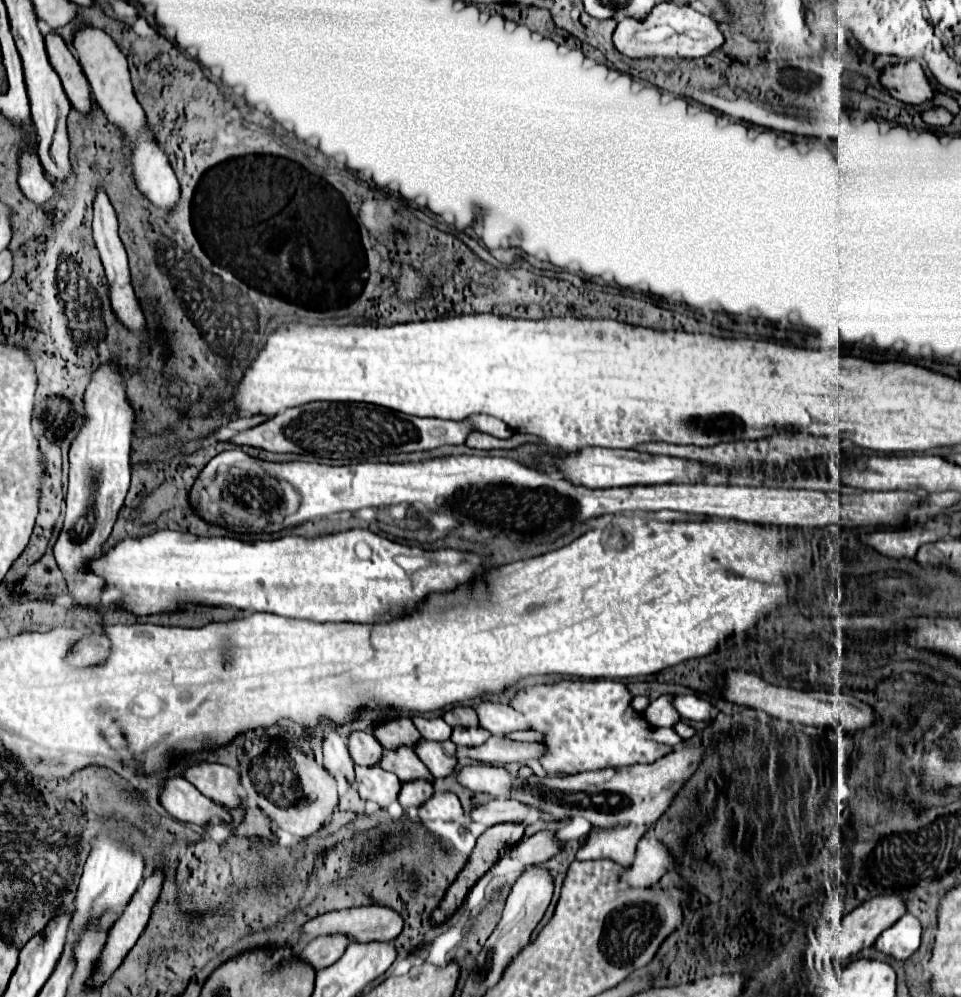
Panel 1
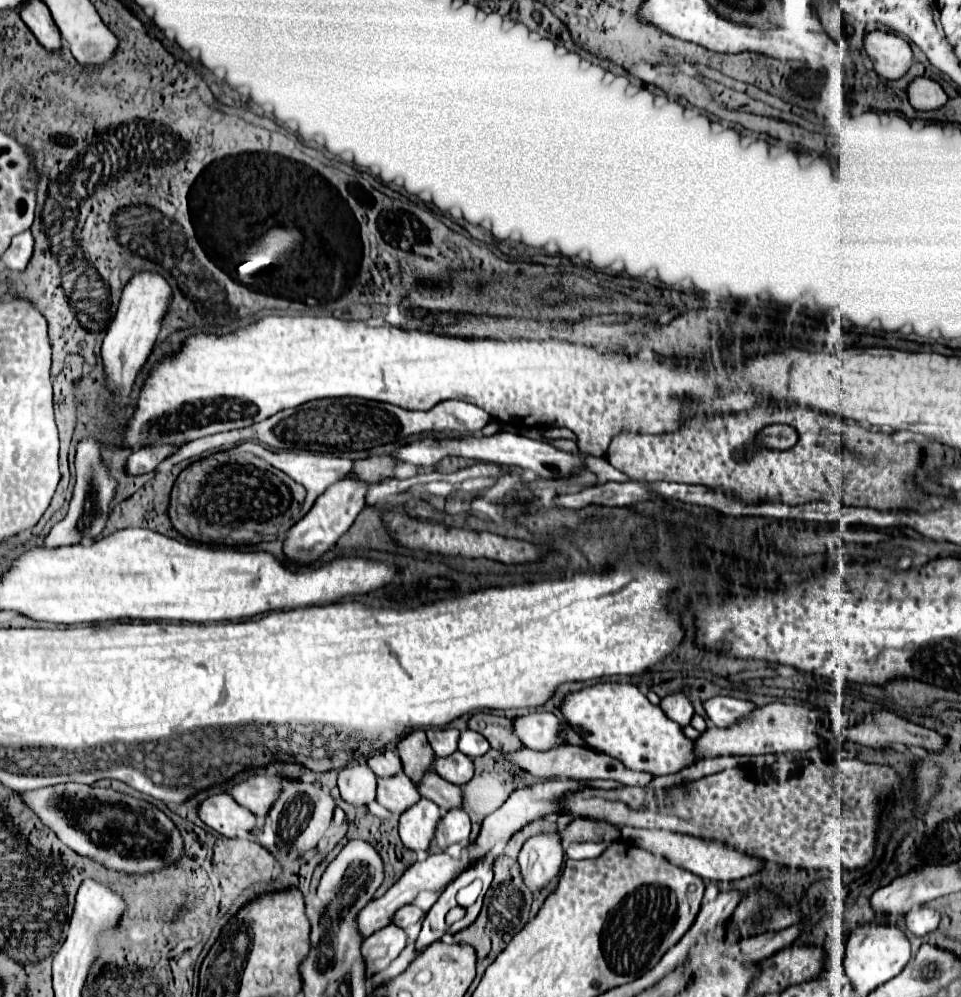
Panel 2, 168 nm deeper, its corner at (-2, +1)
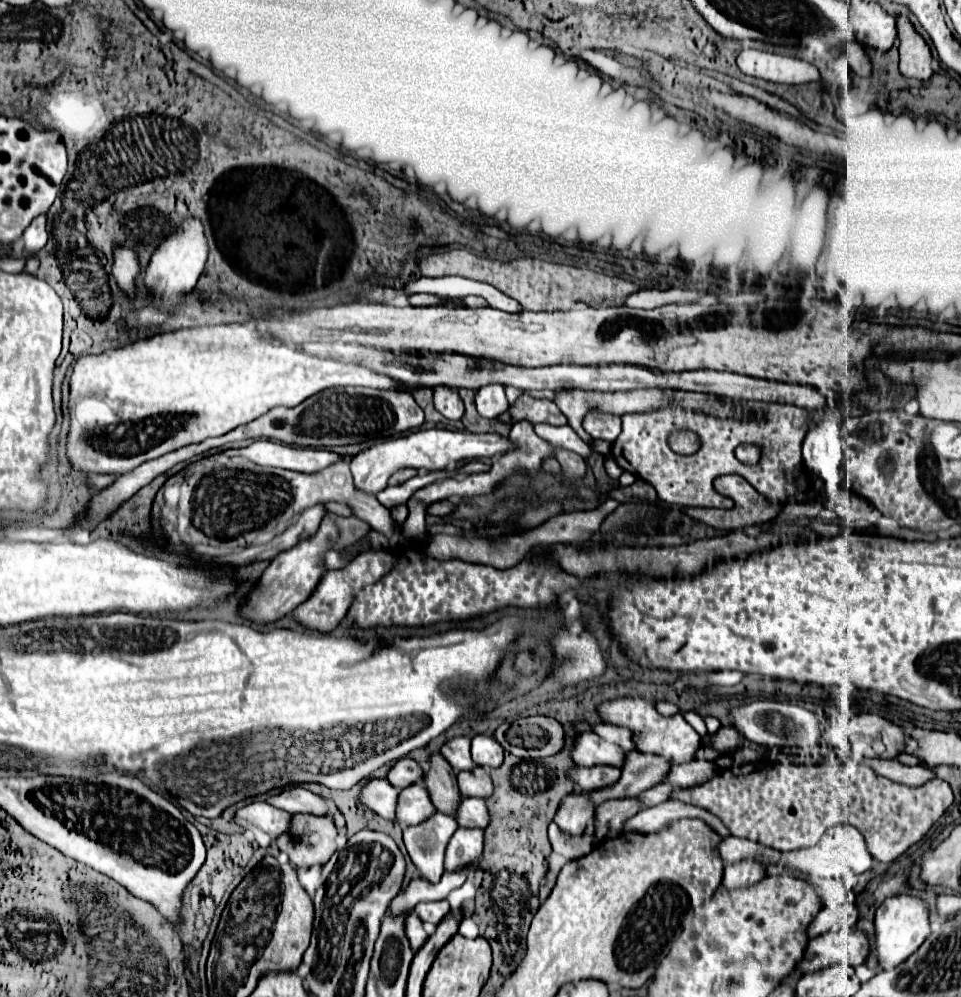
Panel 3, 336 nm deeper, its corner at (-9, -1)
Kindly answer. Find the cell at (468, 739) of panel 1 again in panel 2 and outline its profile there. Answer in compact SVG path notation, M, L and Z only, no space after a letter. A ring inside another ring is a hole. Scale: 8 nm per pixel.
M463 731L459 737L459 751L467 757L479 757L489 751L489 741L477 731Z

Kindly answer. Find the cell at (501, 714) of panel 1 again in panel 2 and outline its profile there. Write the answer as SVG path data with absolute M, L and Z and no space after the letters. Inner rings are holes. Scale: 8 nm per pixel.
M533 711L529 715L513 717L511 731L515 731L515 737L519 737L525 747L545 751L563 743L559 739L561 725L563 723L557 719L557 715L547 711Z

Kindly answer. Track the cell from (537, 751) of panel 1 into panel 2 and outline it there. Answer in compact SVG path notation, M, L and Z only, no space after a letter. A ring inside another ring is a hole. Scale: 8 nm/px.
M559 745L559 747L553 747L551 751L531 751L527 747L523 747L519 751L501 753L501 755L509 763L515 763L523 771L527 771L535 777L541 777L541 779L549 779L553 775L561 777L561 779L565 779L565 777L567 779L613 779L623 785L639 785L639 787L645 787L653 779L653 775L649 775L649 773L629 771L621 763L615 763L615 759L609 759L607 755L589 751L585 747L575 747L575 745Z

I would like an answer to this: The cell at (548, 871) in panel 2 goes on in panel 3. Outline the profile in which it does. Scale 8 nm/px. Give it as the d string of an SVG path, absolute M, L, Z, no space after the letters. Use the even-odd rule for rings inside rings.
M570 791L556 811L556 825L570 835L582 835L588 821L594 819L594 805L590 805L590 801L582 797L582 793L586 791Z

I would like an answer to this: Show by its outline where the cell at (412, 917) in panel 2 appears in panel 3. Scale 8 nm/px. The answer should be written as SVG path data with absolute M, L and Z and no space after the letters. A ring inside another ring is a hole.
M446 899L442 901L432 901L432 903L418 903L416 913L420 915L422 921L430 923L440 923L448 913L450 913L450 903Z

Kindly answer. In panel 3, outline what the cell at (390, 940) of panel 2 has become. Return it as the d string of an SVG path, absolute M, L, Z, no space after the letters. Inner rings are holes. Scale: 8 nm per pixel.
M410 913L408 919L406 919L406 935L410 939L412 951L418 951L426 943L426 939L428 939L426 931L422 929L422 921L420 921L420 917L416 913Z

